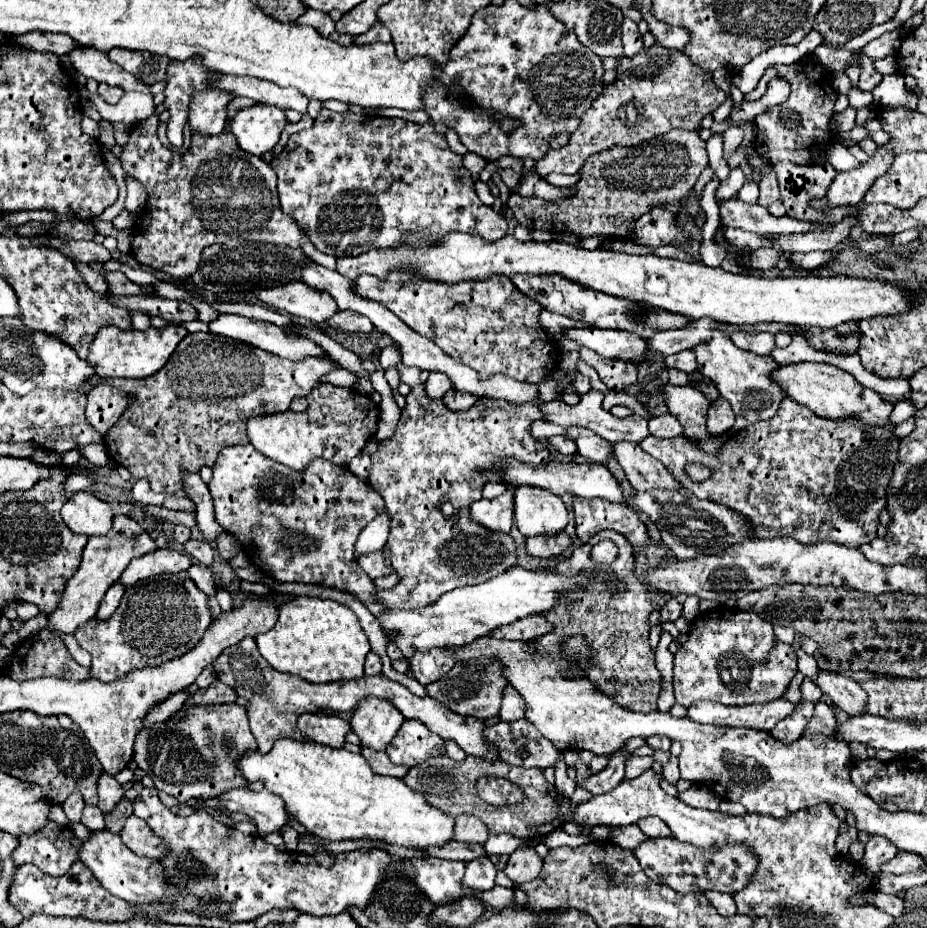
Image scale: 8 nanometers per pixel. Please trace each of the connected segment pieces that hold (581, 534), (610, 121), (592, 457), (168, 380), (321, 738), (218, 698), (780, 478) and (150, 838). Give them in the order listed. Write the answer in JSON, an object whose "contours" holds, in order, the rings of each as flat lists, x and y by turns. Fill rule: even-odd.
{"contours":[[[574,498,576,534,582,542,588,542,600,530,616,530,628,538,634,548,650,544,646,526,638,520,630,506,608,504,606,500,580,500]],[[654,44,652,48,644,48,634,58,624,56,618,60,616,80,604,86,604,92,592,102,588,112,584,112,580,126,570,136,570,142,560,150,550,150,544,160,536,162,536,172,540,176,550,172,576,174,584,166,586,158,596,152,614,146,634,148,670,132,672,128,698,130,702,118,712,114,726,98,728,94,714,84,712,74,708,78,700,68,696,68,696,64,692,64,692,60,688,60,684,52],[656,60,666,60,666,64,656,68]],[[572,426,568,428,568,436,576,442,580,456,588,458,590,462,606,464,612,458,612,444,608,444,606,440,600,440,600,436,596,436,592,430]],[[204,332,186,334,186,338,178,344,174,354,170,356,168,364,158,370,156,374,140,380,102,380,94,376,90,384,112,384,120,390,132,392,138,400,124,412,124,416,108,430,108,456,122,464,136,480,148,478,150,488,154,492,178,492,182,490,182,476,180,472,200,472,202,466,210,466,216,462,216,456,222,448,232,444,248,444,246,436,246,422,252,416,266,416,286,412,290,400,294,396,306,396,320,378,334,370,336,366,330,360,322,358,308,358,302,362,290,362,260,348,252,348,248,344,240,344,236,340,224,340,224,336,208,336]],[[314,712,302,714,298,718,298,728,306,738,330,748,342,748,346,742,346,734,352,732,350,722,342,720,340,716,314,714]],[[216,680,212,686,194,692,184,706,188,704,226,704,226,702,234,702,238,696,232,688,228,688,226,684,222,684,220,680]],[[784,398,778,414,772,420,760,420,740,432,736,432,720,452,720,456,708,456,698,448,696,442,678,436,670,440,658,440,648,436,640,442,640,446,660,462,690,490,696,498,718,502,740,516,744,516,752,528,756,538,772,538,772,532,782,536,790,536,798,542,838,542,848,548,860,548,876,538,878,528,878,512,886,508,886,488,892,478,894,464,898,460,900,440,892,434,894,424,886,424,880,428,864,428,860,420,824,420,812,414,808,408,796,404,792,398],[686,462,702,462,714,468,710,480,698,484,688,478,684,472]],[[130,816,120,832,120,838,122,842,138,856,146,856,146,858,164,858,170,848,164,844,164,840,160,840,152,828,136,818,136,816]]]}

